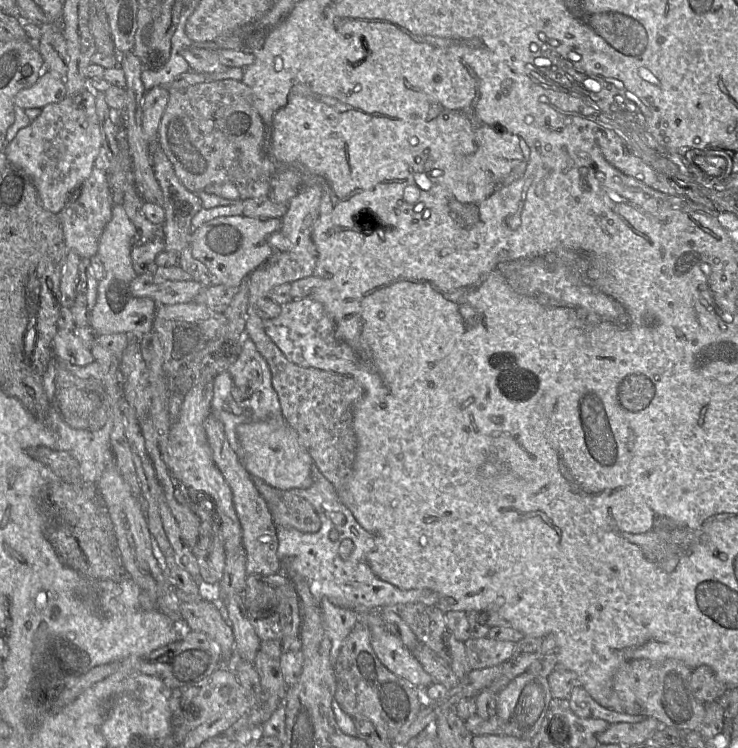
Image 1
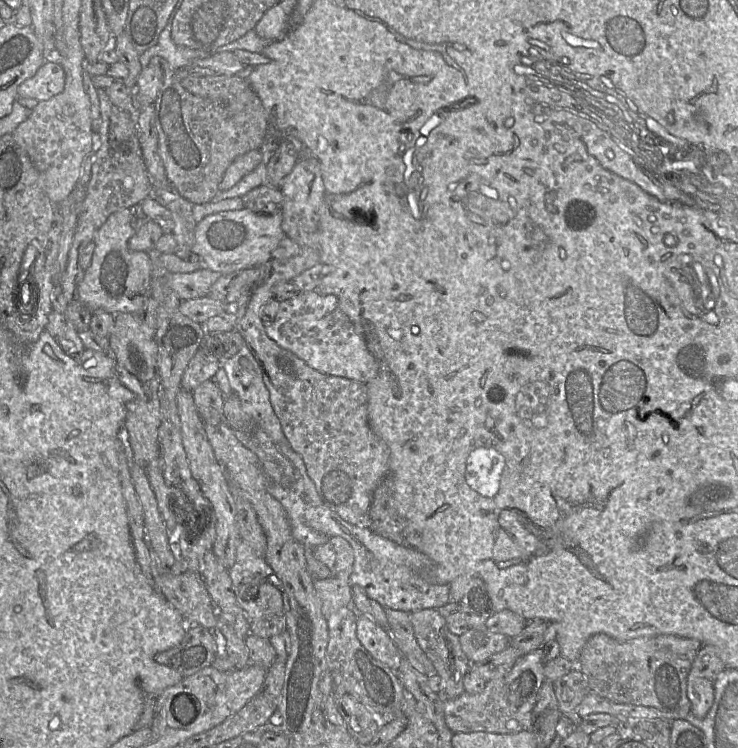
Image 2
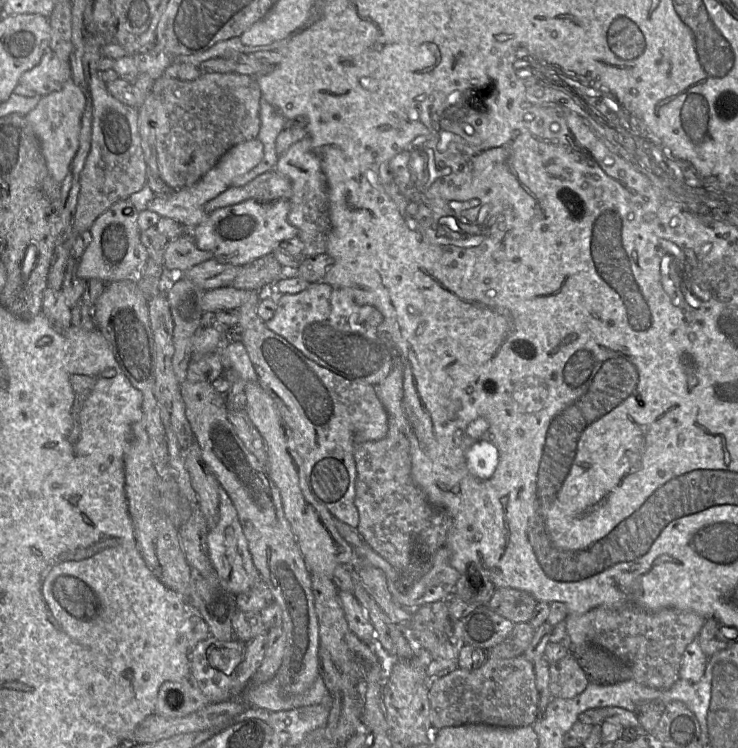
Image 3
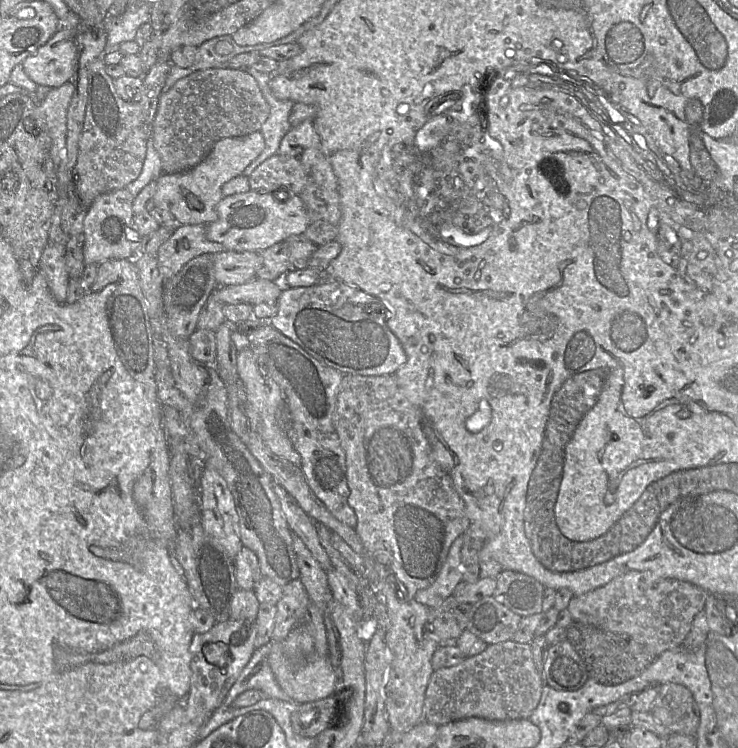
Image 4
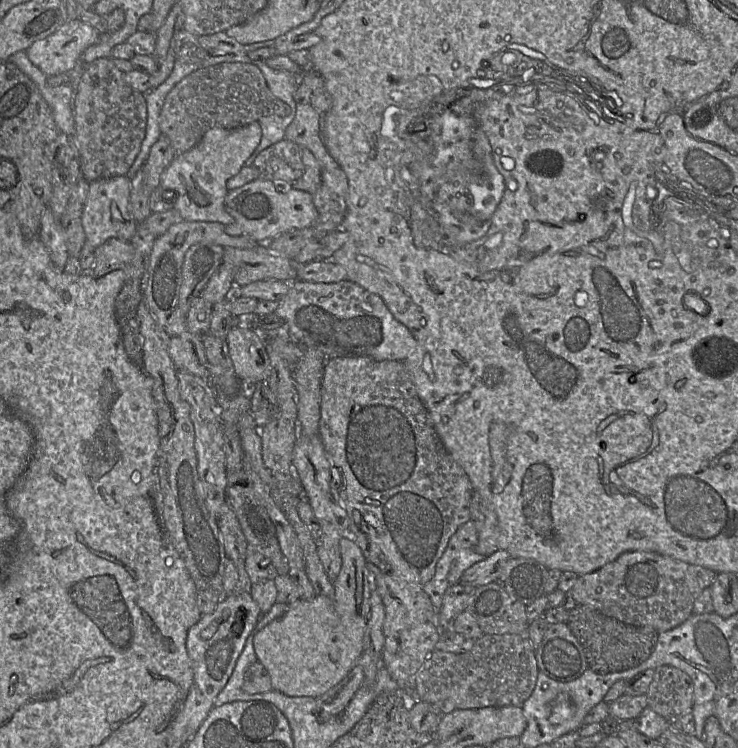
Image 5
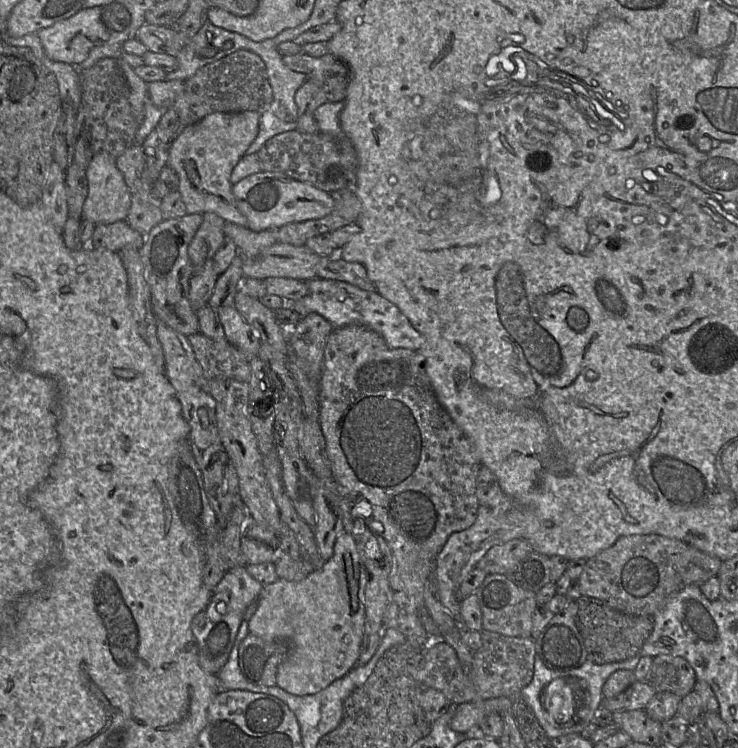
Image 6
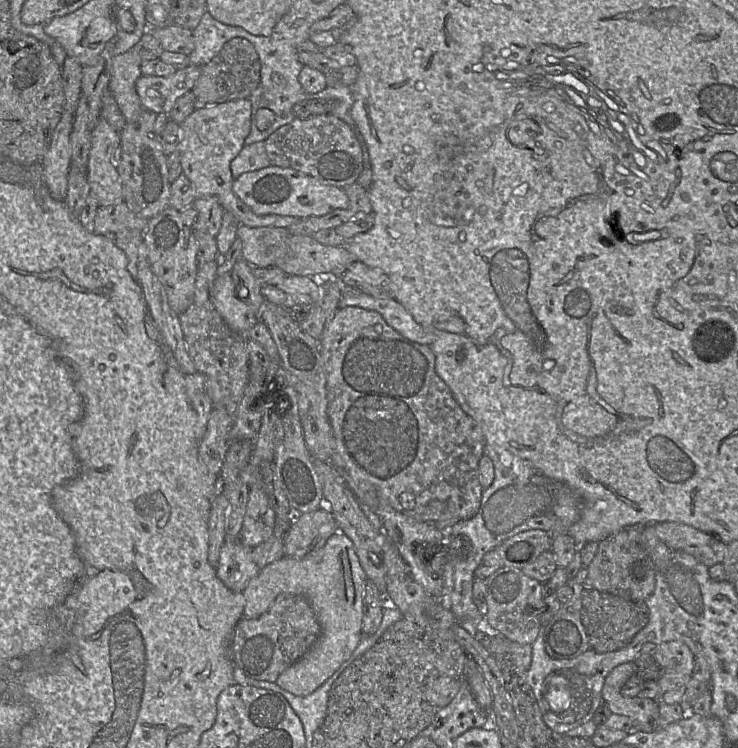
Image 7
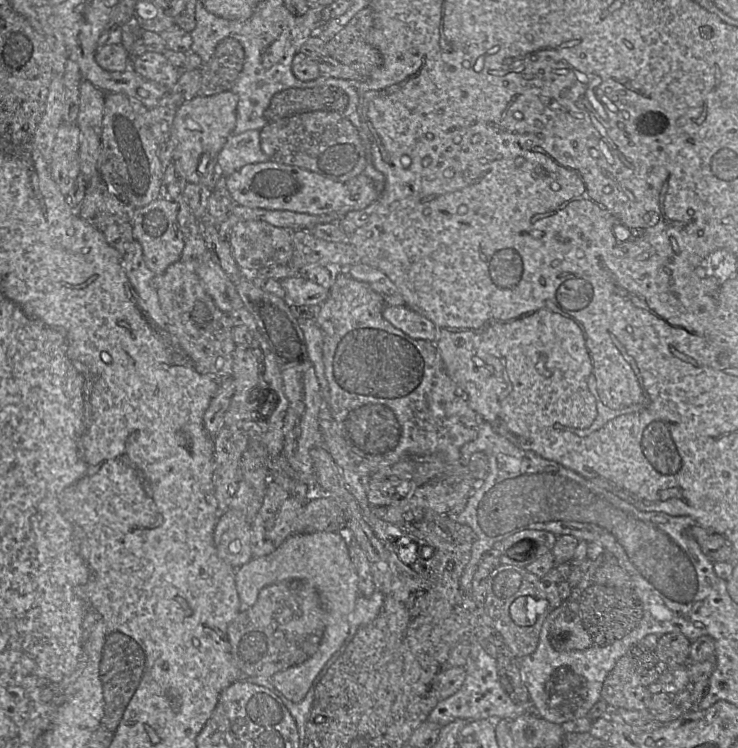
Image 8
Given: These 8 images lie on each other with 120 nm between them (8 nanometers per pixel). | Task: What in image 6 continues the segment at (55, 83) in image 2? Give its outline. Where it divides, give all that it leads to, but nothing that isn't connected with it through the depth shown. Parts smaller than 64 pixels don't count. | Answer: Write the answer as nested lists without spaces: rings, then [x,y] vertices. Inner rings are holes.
[[[99,6],[82,8],[72,17],[38,31],[36,34],[41,41],[46,56],[53,61],[73,66],[81,64],[94,47],[103,45],[109,38],[110,31],[102,20],[101,11],[102,7]]]

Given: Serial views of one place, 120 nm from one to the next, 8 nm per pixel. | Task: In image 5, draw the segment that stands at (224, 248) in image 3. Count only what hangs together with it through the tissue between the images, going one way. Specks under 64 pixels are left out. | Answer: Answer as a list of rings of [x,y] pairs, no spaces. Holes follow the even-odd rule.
[[[255,179],[229,191],[224,205],[234,219],[232,224],[225,225],[225,232],[232,236],[249,236],[259,244],[266,244],[285,232],[313,226],[318,218],[313,195],[292,188],[285,181]]]

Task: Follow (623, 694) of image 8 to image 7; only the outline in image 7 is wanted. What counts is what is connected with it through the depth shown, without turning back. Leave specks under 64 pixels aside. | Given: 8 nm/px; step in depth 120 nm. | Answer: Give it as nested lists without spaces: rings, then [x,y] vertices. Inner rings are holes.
[[[633,662],[615,667],[605,678],[602,688],[603,704],[612,714],[622,715],[634,721],[634,731],[653,732],[659,728],[659,707],[655,700],[640,697],[624,697],[621,689],[636,674]]]

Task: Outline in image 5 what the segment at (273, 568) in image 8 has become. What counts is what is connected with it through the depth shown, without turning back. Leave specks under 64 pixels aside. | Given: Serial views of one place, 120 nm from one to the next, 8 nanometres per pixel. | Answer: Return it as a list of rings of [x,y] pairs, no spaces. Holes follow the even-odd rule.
[[[350,536],[339,543],[341,569],[332,582],[332,597],[316,595],[288,605],[285,614],[253,636],[258,661],[271,678],[272,689],[291,697],[318,698],[335,687],[358,664],[370,614],[370,571]]]

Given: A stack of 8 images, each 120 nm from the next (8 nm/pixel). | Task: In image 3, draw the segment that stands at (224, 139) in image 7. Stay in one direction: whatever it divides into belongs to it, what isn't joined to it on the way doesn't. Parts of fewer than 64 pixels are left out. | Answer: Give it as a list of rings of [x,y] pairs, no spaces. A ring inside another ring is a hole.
[[[253,139],[230,148],[197,183],[192,186],[172,189],[169,194],[155,195],[155,197],[147,204],[147,209],[156,212],[160,217],[167,217],[176,220],[185,229],[193,229],[197,225],[206,221],[209,214],[205,212],[204,206],[207,202],[214,199],[228,187],[232,185],[232,181],[242,176],[257,166],[264,157],[263,143],[258,139]]]

